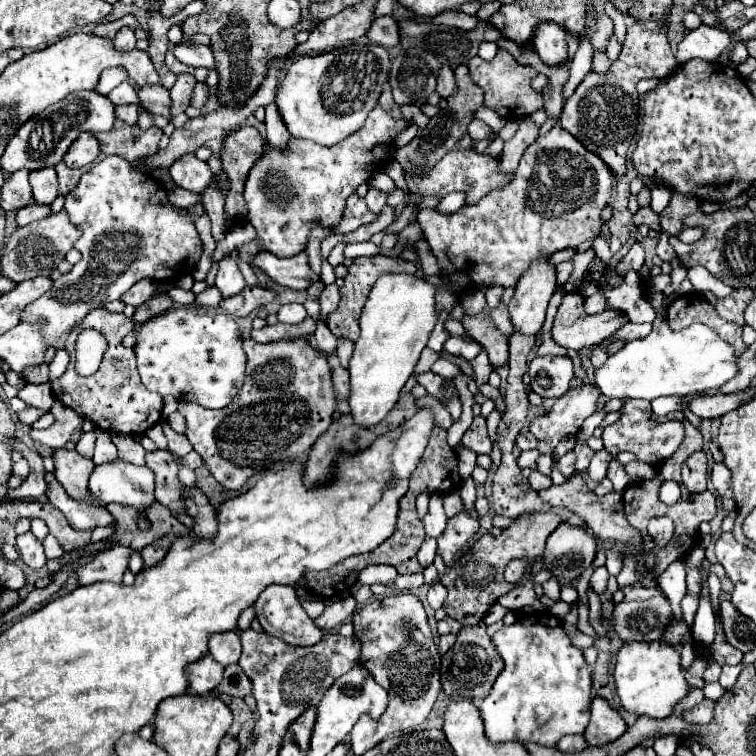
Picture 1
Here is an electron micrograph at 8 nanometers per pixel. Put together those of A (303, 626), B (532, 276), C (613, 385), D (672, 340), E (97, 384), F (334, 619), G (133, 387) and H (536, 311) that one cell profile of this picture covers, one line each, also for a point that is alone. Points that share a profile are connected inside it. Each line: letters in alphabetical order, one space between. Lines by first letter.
A
B H
C D
E G
F

